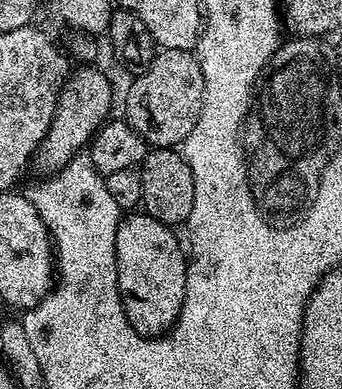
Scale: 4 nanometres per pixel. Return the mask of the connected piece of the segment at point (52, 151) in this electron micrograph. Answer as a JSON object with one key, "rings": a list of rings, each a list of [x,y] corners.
{"rings":[[[84,64],[81,70],[73,69],[68,75],[68,80],[64,84],[64,90],[60,94],[60,99],[56,105],[56,115],[52,121],[51,128],[46,132],[42,144],[36,149],[34,155],[34,166],[41,170],[41,175],[51,176],[64,167],[72,158],[81,153],[83,146],[87,147],[92,138],[101,129],[104,117],[112,110],[112,86],[108,83],[108,78],[100,70],[95,70],[92,64]]]}

